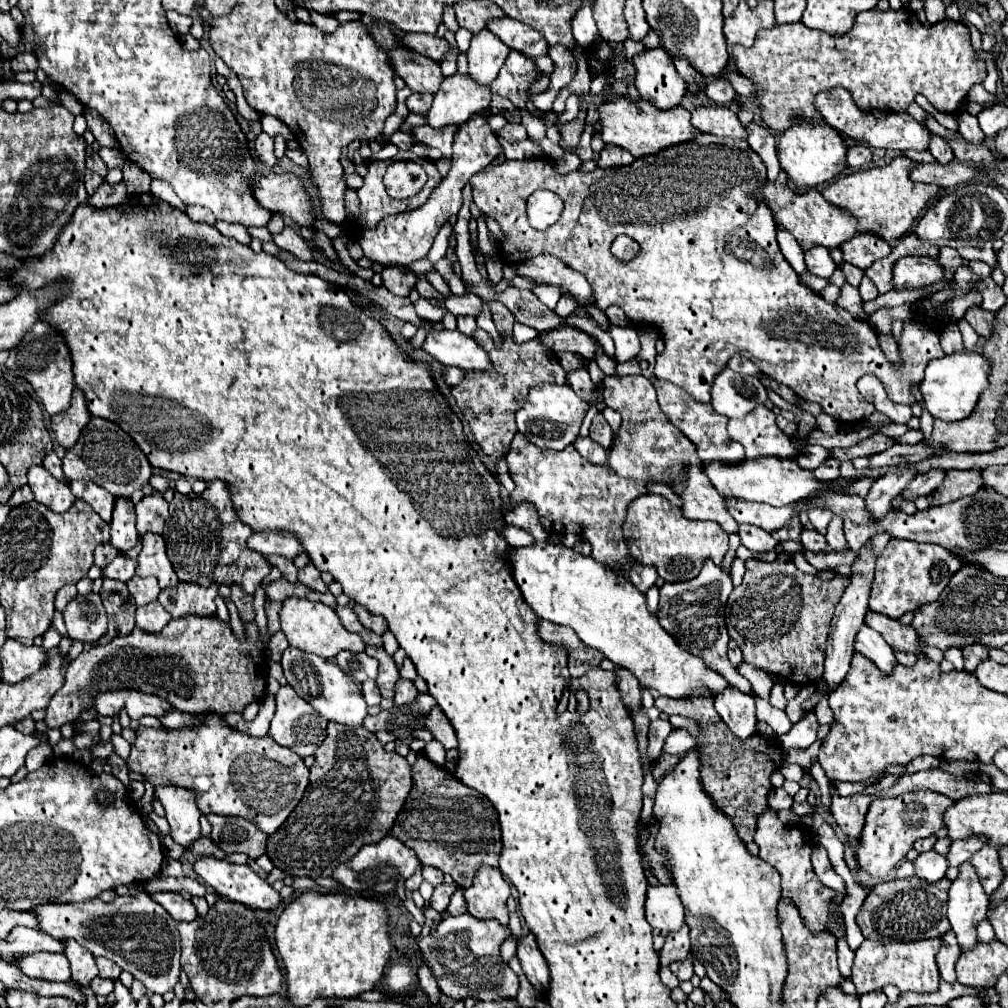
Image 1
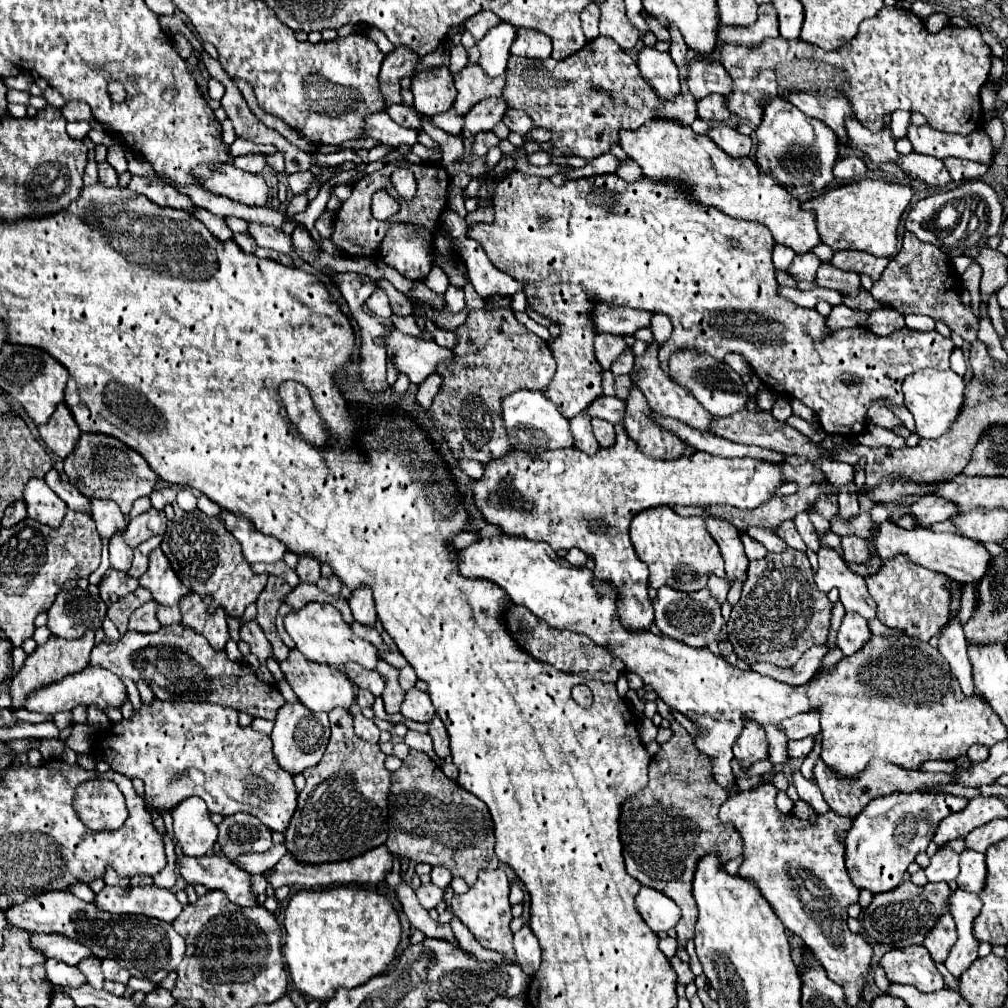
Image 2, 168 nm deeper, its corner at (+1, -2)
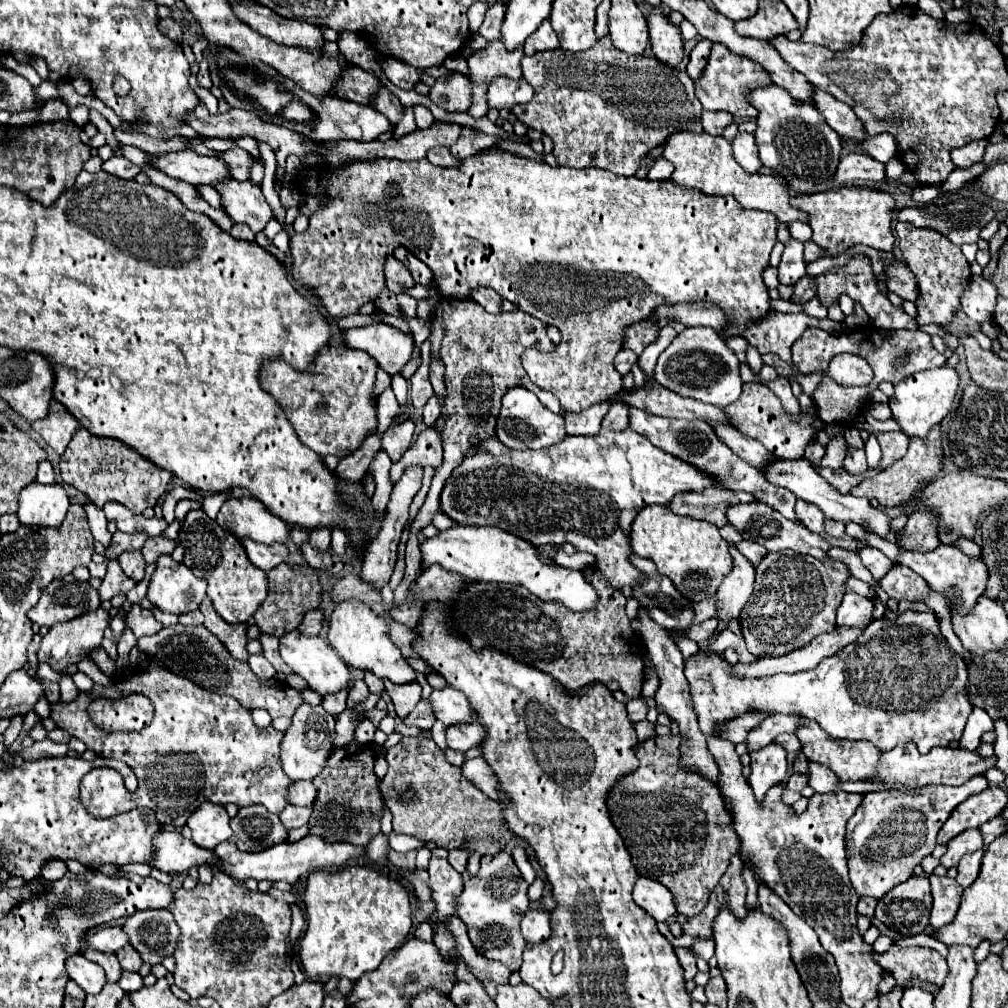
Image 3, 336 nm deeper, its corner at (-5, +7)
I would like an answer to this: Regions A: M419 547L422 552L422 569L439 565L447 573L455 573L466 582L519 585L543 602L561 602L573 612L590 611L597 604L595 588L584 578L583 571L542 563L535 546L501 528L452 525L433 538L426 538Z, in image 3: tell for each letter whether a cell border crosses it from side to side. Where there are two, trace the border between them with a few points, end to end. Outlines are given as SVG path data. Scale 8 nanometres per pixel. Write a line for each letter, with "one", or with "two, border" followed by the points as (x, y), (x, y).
A: one

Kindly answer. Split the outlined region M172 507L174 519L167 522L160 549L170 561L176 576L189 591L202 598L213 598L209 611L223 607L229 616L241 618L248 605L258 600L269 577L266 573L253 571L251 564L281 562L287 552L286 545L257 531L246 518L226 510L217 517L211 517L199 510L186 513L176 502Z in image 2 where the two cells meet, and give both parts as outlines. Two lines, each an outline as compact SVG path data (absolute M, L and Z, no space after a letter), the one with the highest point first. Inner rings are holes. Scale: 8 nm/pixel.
M176 502L172 507L174 519L167 522L160 549L170 561L176 576L189 591L202 598L213 598L209 611L223 607L229 616L241 618L248 605L258 600L269 575L253 571L244 558L240 542L226 529L222 518L211 517L199 510L186 513Z
M222 510L219 517L225 523L226 529L229 529L240 542L246 562L277 563L283 560L287 548L282 541L260 533L246 518L233 515L226 510Z

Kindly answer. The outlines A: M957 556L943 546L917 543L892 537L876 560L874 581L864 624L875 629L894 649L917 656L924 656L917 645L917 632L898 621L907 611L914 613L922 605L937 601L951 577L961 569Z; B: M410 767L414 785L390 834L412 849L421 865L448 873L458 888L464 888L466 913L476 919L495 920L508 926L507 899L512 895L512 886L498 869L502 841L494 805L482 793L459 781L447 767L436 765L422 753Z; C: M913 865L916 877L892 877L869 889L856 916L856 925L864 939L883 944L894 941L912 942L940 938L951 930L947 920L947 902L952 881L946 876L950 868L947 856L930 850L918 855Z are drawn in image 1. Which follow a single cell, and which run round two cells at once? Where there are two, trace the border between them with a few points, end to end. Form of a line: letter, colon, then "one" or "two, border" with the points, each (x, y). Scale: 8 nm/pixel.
A: two, border (868, 609), (870, 608), (883, 615), (898, 619)
B: two, border (497, 867), (487, 864), (481, 865), (477, 869), (471, 883), (464, 889)
C: two, border (945, 875), (943, 878), (933, 882), (916, 876)

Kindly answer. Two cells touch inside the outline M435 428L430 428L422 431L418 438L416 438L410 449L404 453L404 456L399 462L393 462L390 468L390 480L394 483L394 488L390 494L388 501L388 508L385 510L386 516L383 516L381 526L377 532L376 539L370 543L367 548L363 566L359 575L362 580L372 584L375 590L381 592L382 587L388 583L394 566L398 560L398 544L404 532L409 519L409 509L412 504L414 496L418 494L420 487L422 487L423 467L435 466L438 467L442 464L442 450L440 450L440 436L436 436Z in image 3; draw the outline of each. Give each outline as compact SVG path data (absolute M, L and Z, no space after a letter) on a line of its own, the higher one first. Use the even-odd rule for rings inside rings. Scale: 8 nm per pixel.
M435 428L422 431L410 449L404 453L399 462L393 462L390 468L390 480L395 483L399 480L405 468L413 465L422 467L442 464L442 450L440 450L440 436L436 436Z
M413 465L409 468L405 468L402 476L397 482L394 483L394 488L390 494L388 501L388 508L385 510L386 516L383 516L381 526L377 532L376 539L370 543L367 548L363 566L359 575L362 580L372 584L375 590L381 592L382 587L388 583L392 572L394 572L394 566L398 560L398 544L402 538L402 532L404 532L404 526L406 526L409 519L409 509L412 504L414 496L418 494L420 487L422 487L423 467L420 465Z

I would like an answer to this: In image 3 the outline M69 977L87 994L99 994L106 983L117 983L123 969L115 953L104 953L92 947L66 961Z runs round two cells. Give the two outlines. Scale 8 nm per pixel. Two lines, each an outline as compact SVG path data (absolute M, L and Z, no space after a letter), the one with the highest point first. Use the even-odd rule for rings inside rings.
M87 947L82 953L85 958L104 968L107 983L117 983L119 978L121 978L123 969L115 953L100 952L92 947Z
M82 952L68 958L65 967L69 977L87 994L99 994L107 983L104 968L85 958Z

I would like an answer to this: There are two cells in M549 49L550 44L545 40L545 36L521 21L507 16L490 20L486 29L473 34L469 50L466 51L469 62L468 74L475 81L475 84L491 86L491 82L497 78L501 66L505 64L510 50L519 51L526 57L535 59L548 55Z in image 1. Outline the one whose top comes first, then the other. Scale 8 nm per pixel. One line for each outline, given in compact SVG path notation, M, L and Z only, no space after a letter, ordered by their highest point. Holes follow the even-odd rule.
M511 17L490 20L486 28L495 33L503 44L508 45L509 50L519 51L530 59L544 57L549 53L550 44L541 32Z
M486 28L473 34L466 54L469 62L468 74L475 84L491 86L509 52L509 46L503 44L491 30Z

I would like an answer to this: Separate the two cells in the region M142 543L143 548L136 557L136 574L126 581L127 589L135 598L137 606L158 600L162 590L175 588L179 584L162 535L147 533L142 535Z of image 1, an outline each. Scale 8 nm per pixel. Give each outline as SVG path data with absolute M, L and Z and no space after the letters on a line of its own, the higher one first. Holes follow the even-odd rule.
M147 533L142 535L142 550L136 557L138 567L136 575L141 578L156 578L160 589L175 588L179 584L166 552L166 543L162 535Z
M135 574L130 581L126 581L126 586L129 593L135 598L137 606L147 605L151 601L158 600L158 595L162 591L156 578L152 576L141 578Z

